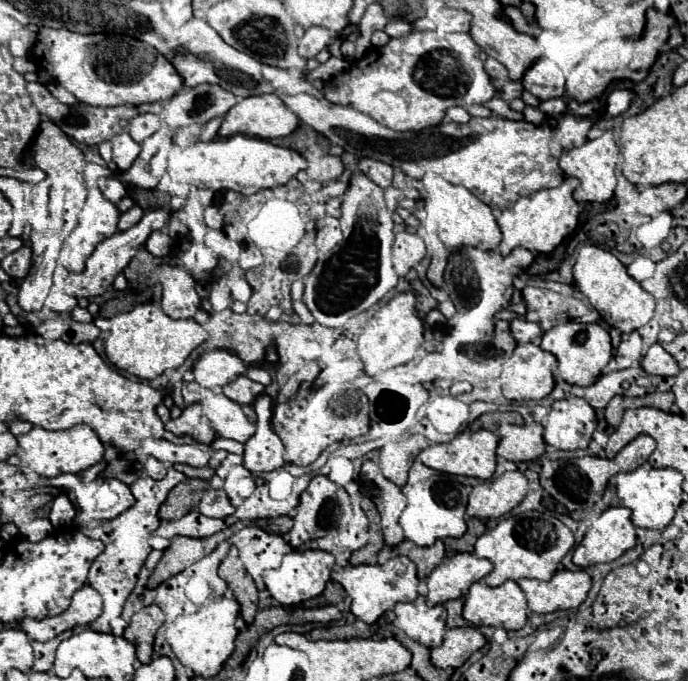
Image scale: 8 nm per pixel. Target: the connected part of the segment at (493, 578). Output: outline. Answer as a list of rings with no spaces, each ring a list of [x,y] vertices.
[[[526,512],[520,516],[510,516],[500,520],[500,524],[476,540],[474,556],[486,558],[494,564],[494,570],[484,578],[488,586],[500,586],[506,580],[536,578],[550,580],[558,570],[562,558],[572,550],[574,534],[554,516]]]

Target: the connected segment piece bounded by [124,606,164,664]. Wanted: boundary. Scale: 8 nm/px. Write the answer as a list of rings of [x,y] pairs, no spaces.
[[[146,606],[132,616],[128,628],[124,630],[124,638],[136,646],[136,656],[142,664],[148,664],[152,660],[154,634],[162,624],[162,610],[158,610],[158,606]]]

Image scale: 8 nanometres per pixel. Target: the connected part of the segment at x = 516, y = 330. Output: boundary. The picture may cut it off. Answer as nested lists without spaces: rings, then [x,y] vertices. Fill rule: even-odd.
[[[512,320],[510,328],[512,328],[512,336],[516,338],[516,342],[538,342],[538,338],[542,336],[542,328],[534,322]]]

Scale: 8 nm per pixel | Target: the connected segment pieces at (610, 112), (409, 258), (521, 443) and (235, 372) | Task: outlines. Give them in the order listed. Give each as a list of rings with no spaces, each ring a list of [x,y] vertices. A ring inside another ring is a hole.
[[[614,90],[607,98],[605,105],[605,117],[615,117],[621,115],[622,112],[628,110],[630,100],[632,100],[632,92],[630,90]]]
[[[398,232],[394,246],[392,246],[392,258],[394,268],[398,276],[406,276],[410,268],[414,268],[422,258],[426,256],[426,246],[418,234],[412,232]]]
[[[536,422],[528,426],[502,424],[498,428],[500,444],[498,444],[496,454],[516,464],[538,460],[546,450],[546,442],[542,434],[544,434],[542,424],[536,424]]]
[[[210,350],[198,358],[192,372],[202,388],[216,388],[242,376],[246,372],[246,364],[228,350]]]

